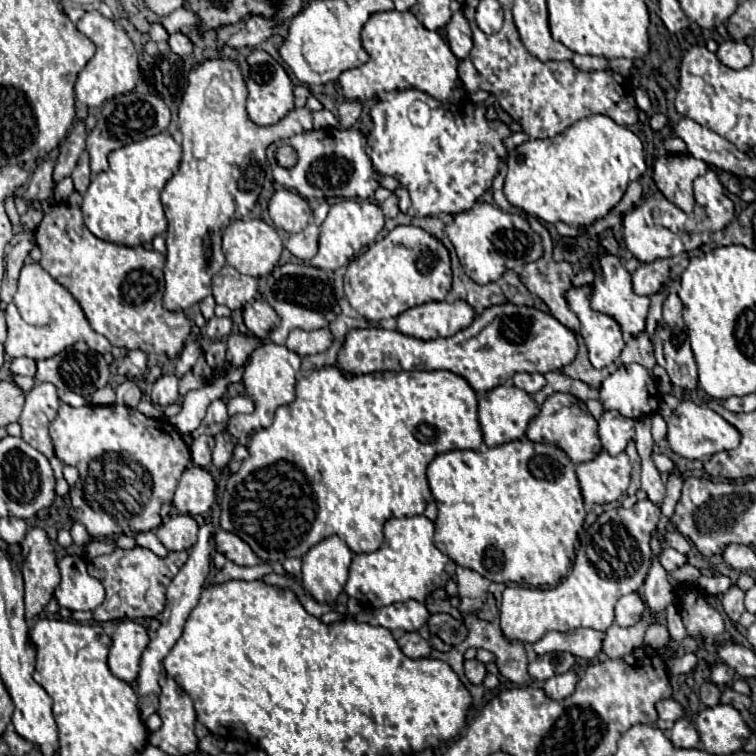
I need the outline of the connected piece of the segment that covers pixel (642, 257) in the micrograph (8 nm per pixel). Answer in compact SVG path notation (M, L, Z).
M708 170L702 178L694 180L694 198L698 200L692 214L686 214L680 208L672 206L662 194L650 196L642 204L638 204L632 212L626 212L624 214L624 242L628 250L640 262L654 262L656 258L670 258L672 254L700 248L704 242L710 240L710 234L724 230L732 222L734 204L726 196L724 186L720 184L714 170Z

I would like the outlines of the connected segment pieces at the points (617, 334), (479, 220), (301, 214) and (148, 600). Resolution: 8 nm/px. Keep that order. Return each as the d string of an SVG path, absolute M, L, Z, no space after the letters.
M586 286L570 288L566 294L566 302L570 310L580 318L580 324L582 324L580 334L586 342L592 366L604 368L618 358L618 354L624 348L624 338L614 318L590 308L588 294L590 290Z
M486 202L476 204L468 212L456 214L454 222L446 226L446 234L452 240L466 274L478 284L494 282L506 270L518 270L524 264L536 262L544 256L542 238L530 228L530 222L524 216L504 212L498 206Z
M290 190L274 192L268 210L276 228L282 228L286 232L300 232L312 222L312 210L308 202Z
M140 546L132 550L116 548L112 554L90 558L88 572L102 582L102 586L106 588L106 598L98 608L90 612L72 612L72 618L78 622L82 620L108 622L108 620L120 620L120 618L130 618L130 620L156 618L164 610L168 584L172 582L172 578L178 574L180 566L186 560L188 560L186 552L170 552L168 558L158 558L154 552L140 548Z

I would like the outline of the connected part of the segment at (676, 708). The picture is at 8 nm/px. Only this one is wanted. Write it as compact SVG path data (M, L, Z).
M674 698L658 702L656 710L658 710L658 722L656 722L656 726L660 730L664 730L664 732L668 732L670 726L674 726L674 722L684 716L684 706L678 700L674 700Z

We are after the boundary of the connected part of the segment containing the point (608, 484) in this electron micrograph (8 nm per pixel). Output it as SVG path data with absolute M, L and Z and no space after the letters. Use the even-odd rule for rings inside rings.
M602 450L594 460L576 466L582 496L586 505L602 505L618 500L630 484L632 464L626 452L610 456Z

